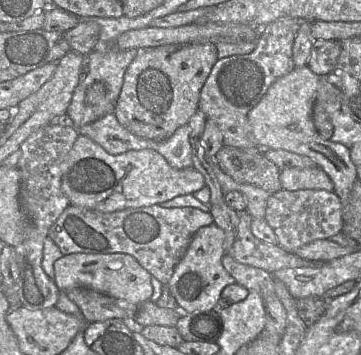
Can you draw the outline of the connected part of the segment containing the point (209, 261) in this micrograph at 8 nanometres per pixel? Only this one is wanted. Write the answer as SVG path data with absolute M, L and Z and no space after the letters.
M215 223L201 227L196 232L167 284L182 313L217 309L222 290L236 282L222 264L225 254L225 232Z

